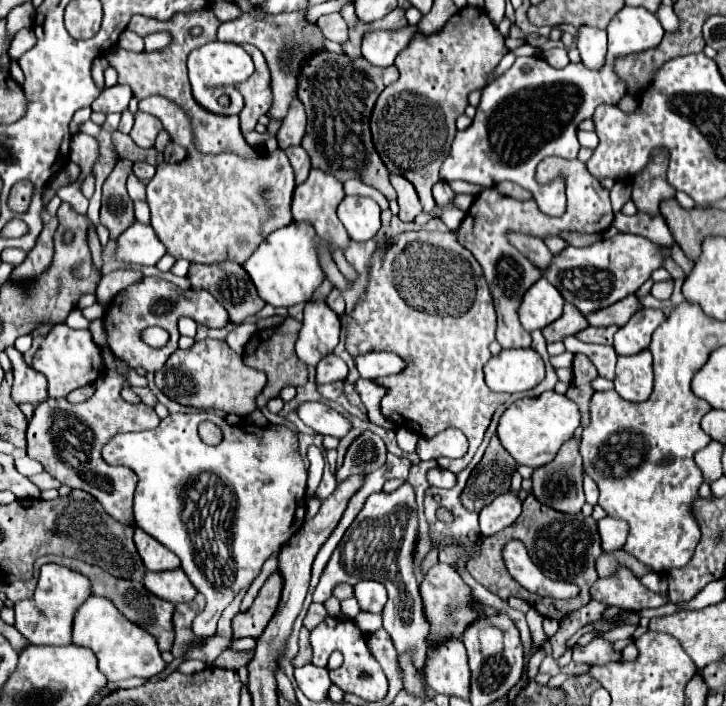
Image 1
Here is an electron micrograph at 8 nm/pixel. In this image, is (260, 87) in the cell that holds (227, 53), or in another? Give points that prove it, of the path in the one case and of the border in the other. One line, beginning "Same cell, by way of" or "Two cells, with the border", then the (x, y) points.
Two cells, with the border (239, 44), (252, 57), (255, 66), (255, 72), (252, 76), (238, 86), (245, 100), (244, 109), (239, 115)

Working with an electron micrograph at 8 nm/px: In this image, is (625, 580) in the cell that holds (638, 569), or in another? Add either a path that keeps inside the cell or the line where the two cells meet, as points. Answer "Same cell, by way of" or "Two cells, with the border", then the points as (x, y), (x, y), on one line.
Two cells, with the border (599, 577), (609, 578), (611, 575), (615, 575), (617, 569), (621, 566), (629, 568), (637, 576), (637, 578), (639, 578)

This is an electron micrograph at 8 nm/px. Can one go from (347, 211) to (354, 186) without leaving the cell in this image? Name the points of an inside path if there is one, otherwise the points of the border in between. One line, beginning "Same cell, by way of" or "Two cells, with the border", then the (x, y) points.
Two cells, with the border (345, 195), (356, 195), (372, 198), (372, 200), (375, 200), (379, 204), (381, 212)

